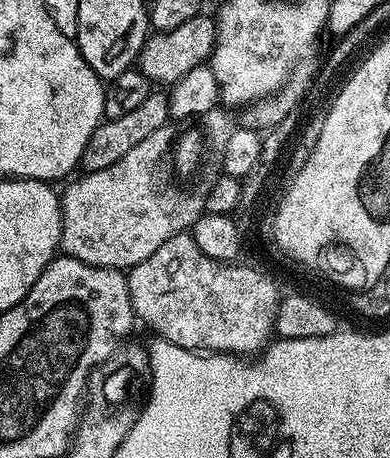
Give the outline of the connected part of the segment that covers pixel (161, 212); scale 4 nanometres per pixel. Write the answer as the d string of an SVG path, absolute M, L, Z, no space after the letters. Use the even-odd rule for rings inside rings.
M170 124L163 125L161 131L153 131L153 135L141 139L141 143L137 143L137 147L133 147L133 151L129 151L121 159L117 159L117 163L113 163L113 167L105 167L101 171L93 171L92 173L84 172L82 174L83 177L76 176L74 178L76 181L67 190L62 190L63 238L61 240L61 249L66 256L77 259L86 265L96 265L97 267L105 267L106 269L122 269L126 271L137 263L141 263L141 259L149 259L149 255L153 255L153 251L157 251L157 247L161 247L161 243L165 243L173 235L184 232L183 221L193 223L194 221L191 220L191 217L197 219L200 213L204 212L203 201L207 196L203 194L203 189L198 188L194 184L188 190L178 189L173 182L167 181L167 169L163 164L168 164L177 136L176 130L173 131L171 128Z

